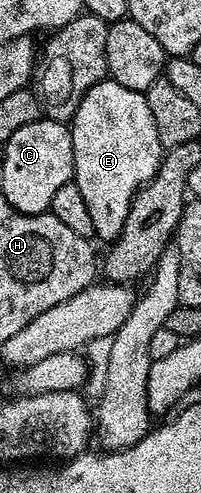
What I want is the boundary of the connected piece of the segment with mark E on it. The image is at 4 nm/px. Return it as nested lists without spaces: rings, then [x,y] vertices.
[[[106,80],[95,84],[87,92],[87,96],[83,96],[83,100],[79,104],[79,108],[73,117],[71,129],[73,132],[73,178],[77,183],[80,194],[83,195],[83,200],[87,200],[87,212],[91,215],[94,235],[96,235],[98,239],[101,237],[102,240],[105,241],[105,244],[111,244],[123,232],[123,224],[127,224],[127,212],[131,208],[133,198],[136,196],[137,191],[140,190],[142,186],[147,185],[162,169],[163,148],[159,144],[159,132],[155,132],[155,119],[151,117],[151,108],[147,108],[147,100],[142,91],[123,88],[123,84]]]

